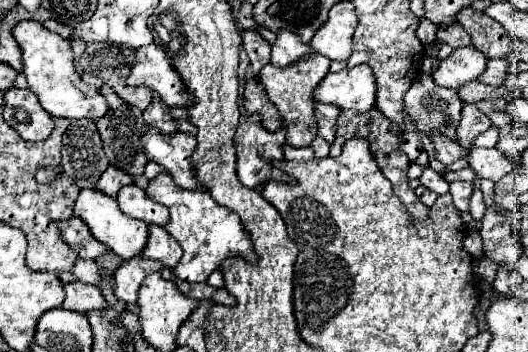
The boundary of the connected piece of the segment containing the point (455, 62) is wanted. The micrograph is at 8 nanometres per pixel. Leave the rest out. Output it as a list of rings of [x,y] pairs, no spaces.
[[[473,46],[457,48],[453,56],[441,60],[439,68],[433,72],[433,80],[443,88],[461,88],[465,82],[477,80],[487,68],[487,58],[481,56]]]

